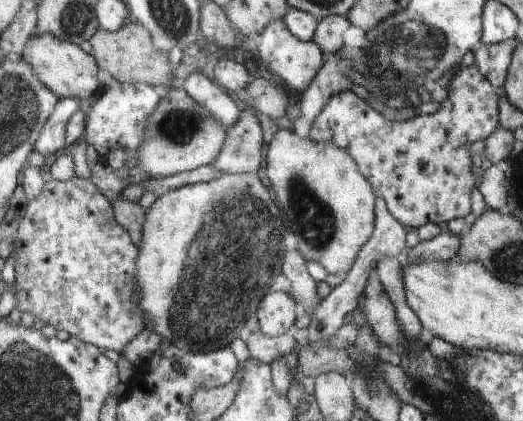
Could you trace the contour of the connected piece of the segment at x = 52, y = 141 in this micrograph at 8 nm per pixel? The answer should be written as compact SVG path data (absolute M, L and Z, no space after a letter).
M80 98L61 99L42 131L40 140L37 142L37 151L44 156L50 156L51 161L55 158L56 152L62 152L69 146L67 128L72 116L81 110L80 101Z

